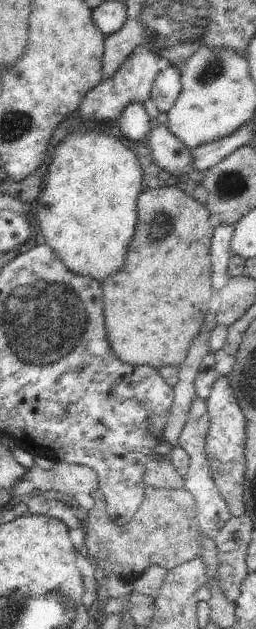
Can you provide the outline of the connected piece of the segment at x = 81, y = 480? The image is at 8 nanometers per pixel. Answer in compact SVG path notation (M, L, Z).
M56 462L50 470L44 470L38 465L27 470L24 479L33 482L36 493L39 491L62 491L68 495L92 492L98 486L95 471L88 466Z

